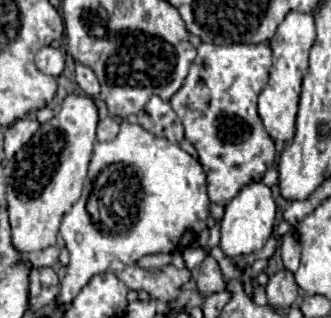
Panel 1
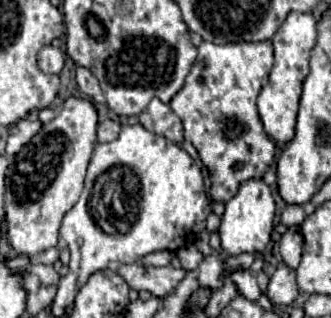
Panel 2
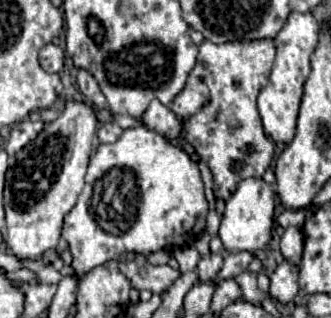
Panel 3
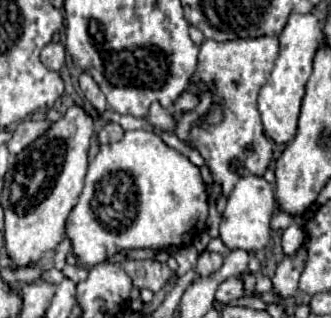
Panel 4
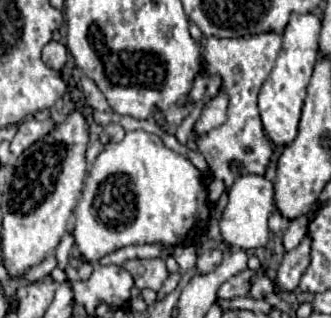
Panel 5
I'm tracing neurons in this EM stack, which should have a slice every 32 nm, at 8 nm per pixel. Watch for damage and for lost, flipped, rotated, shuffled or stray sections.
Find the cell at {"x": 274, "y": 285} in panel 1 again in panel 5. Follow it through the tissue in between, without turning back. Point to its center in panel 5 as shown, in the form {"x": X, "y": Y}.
{"x": 291, "y": 270}

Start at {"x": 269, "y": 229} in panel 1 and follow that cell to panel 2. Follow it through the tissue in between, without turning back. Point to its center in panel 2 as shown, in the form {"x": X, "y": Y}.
{"x": 247, "y": 227}

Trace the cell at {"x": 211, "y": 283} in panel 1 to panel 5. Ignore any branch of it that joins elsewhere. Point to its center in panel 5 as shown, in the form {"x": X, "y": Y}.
{"x": 209, "y": 261}

